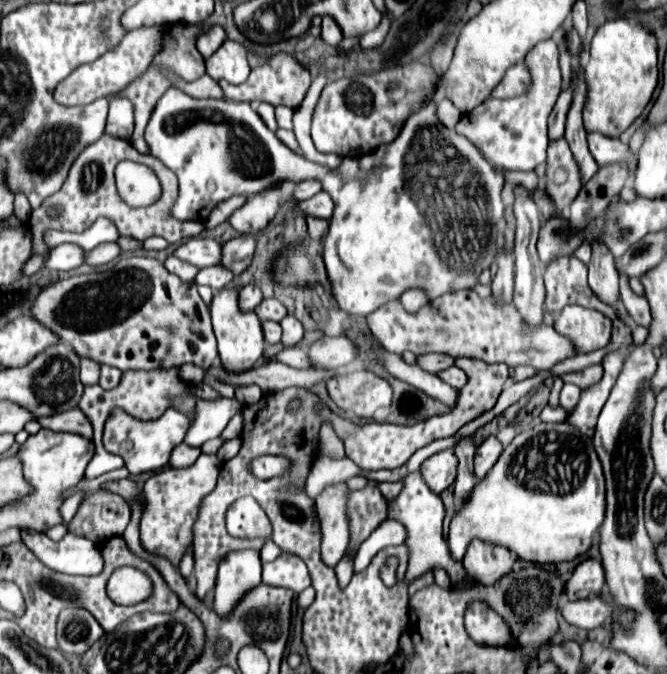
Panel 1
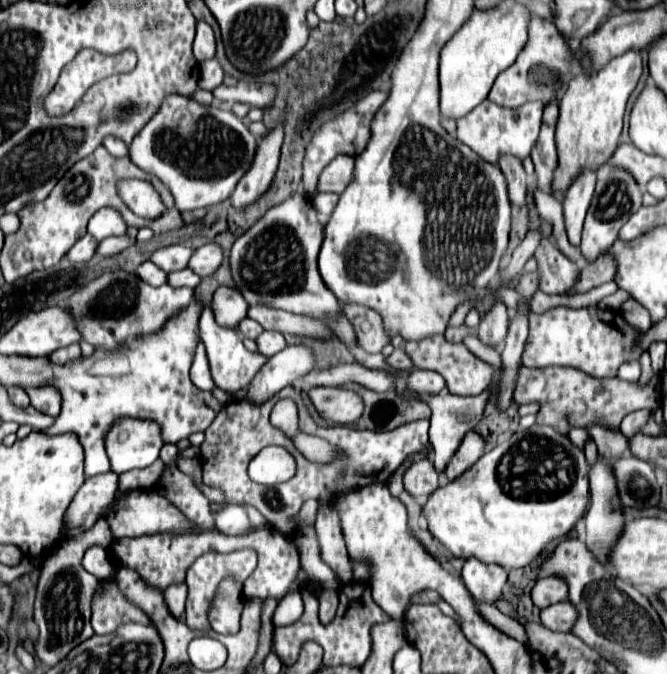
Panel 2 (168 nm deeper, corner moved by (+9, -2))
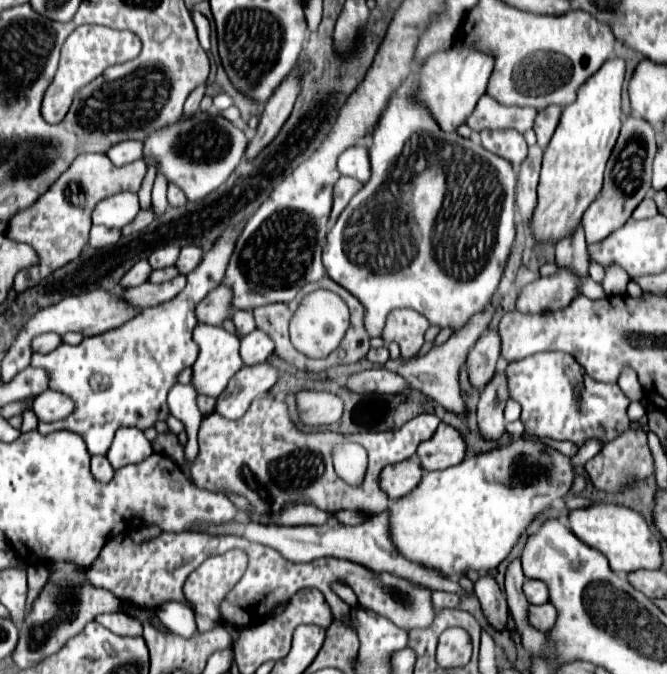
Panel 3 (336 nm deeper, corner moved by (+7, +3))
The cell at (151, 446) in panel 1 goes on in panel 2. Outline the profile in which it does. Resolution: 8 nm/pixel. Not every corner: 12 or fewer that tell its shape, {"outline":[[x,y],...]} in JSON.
{"outline":[[119,417],[105,435],[117,475],[159,457],[155,421]]}

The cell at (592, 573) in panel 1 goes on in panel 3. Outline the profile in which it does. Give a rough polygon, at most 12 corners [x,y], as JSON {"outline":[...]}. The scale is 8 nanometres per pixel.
{"outline":[[525,580],[523,594],[531,604],[549,600],[547,586]]}

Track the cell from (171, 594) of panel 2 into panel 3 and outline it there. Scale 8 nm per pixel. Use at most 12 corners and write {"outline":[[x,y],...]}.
{"outline":[[177,602],[157,608],[165,626],[183,638],[197,634],[195,612]]}

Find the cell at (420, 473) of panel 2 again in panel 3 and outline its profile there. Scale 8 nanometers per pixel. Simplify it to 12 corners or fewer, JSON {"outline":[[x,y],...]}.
{"outline":[[417,456],[385,466],[379,486],[397,500],[417,486],[423,470]]}

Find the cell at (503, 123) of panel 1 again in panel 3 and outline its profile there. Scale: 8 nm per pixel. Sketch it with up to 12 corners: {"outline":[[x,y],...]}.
{"outline":[[485,94],[467,124],[475,134],[485,128],[533,126],[535,108],[507,108]]}

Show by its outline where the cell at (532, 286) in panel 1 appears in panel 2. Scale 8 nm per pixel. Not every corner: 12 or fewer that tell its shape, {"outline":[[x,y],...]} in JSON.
{"outline":[[499,159],[513,207],[525,203],[527,179],[519,159]]}

